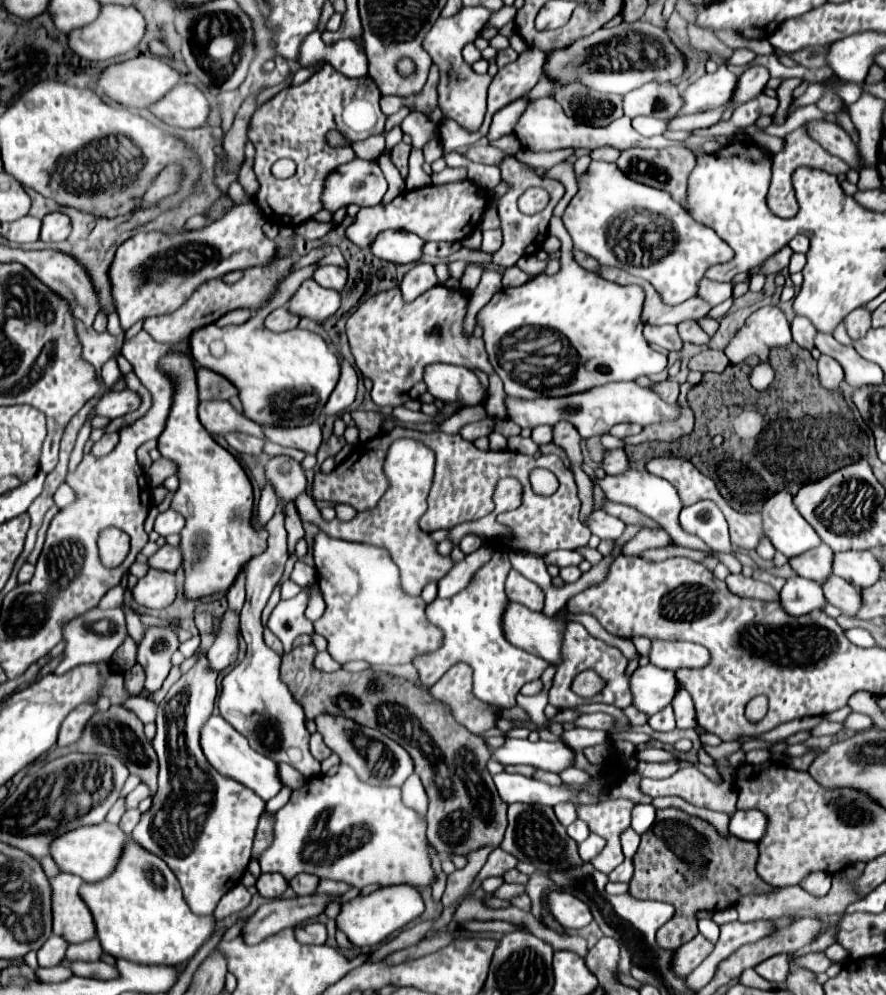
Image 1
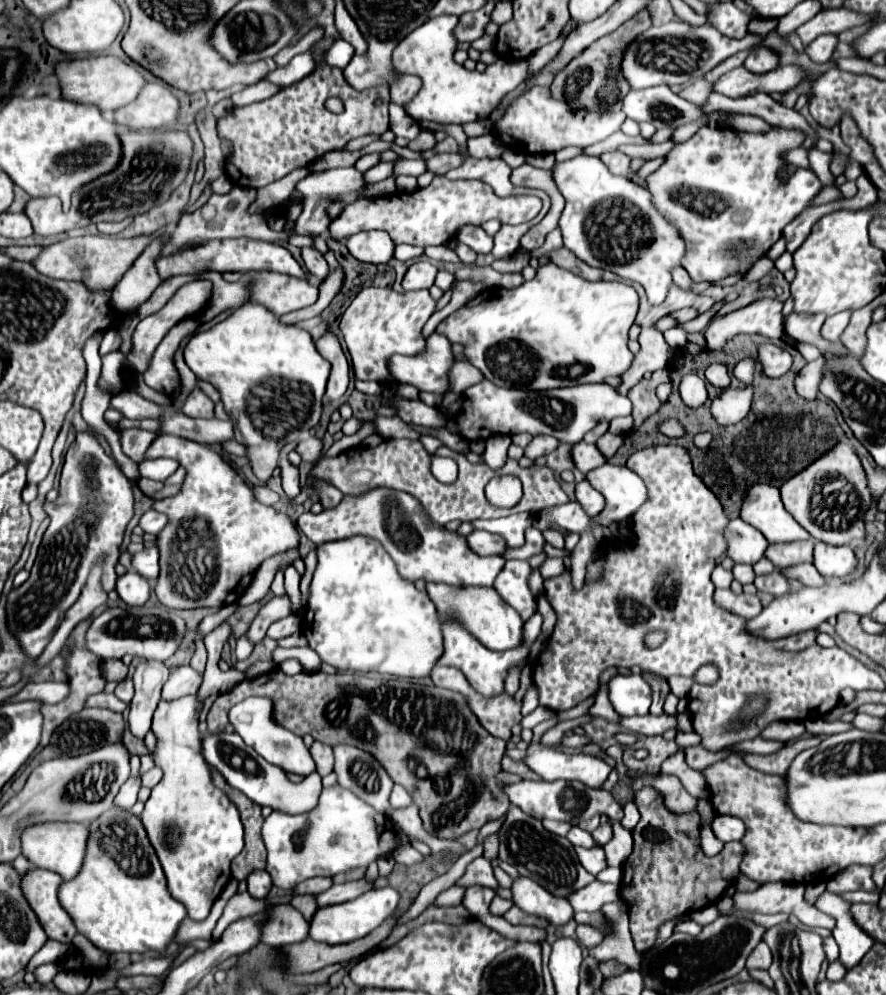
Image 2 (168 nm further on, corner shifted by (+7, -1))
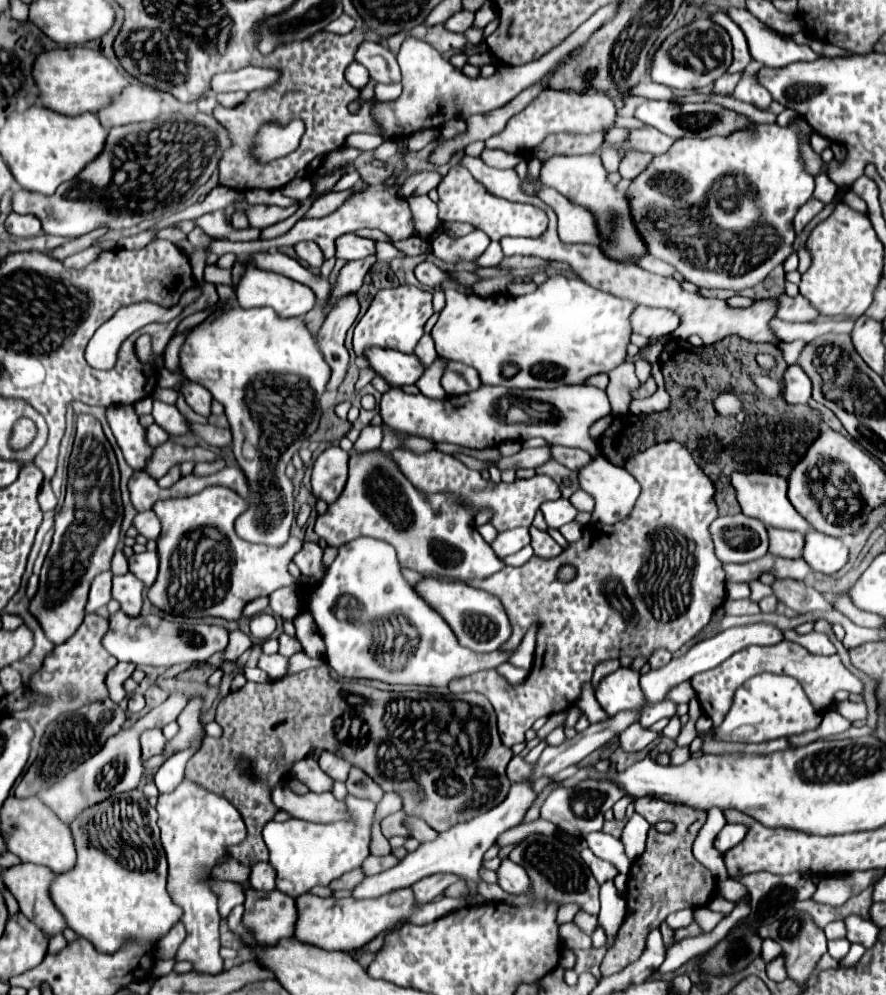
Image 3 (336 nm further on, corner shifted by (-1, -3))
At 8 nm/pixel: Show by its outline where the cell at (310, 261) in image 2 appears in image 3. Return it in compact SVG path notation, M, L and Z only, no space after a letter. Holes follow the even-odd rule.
M298 242L294 246L298 258L302 258L304 262L308 262L312 268L320 268L324 258L322 258L322 250L318 250L318 244L314 242Z

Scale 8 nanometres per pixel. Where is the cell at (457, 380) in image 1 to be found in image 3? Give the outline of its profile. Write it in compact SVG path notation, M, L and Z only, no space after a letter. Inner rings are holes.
M368 348L364 356L368 360L368 366L390 386L414 384L424 372L414 354L402 354L398 350L386 348Z

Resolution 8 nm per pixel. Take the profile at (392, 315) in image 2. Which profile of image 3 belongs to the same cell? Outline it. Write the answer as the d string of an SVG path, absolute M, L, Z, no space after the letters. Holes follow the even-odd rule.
M398 286L390 290L380 290L368 312L360 318L360 322L354 326L354 352L356 356L362 356L366 346L380 346L380 348L392 348L398 352L414 352L418 340L424 334L426 320L434 314L432 310L432 292L420 290L416 286Z

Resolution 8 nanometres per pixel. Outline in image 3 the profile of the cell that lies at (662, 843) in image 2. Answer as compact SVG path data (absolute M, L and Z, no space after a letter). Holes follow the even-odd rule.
M642 796L634 800L634 810L650 822L650 832L646 840L646 850L640 858L636 858L628 872L626 884L626 918L620 926L618 938L614 946L606 952L602 960L602 976L610 976L632 964L646 946L646 934L658 928L668 914L682 908L702 908L708 906L716 896L716 878L706 870L694 856L692 844L698 836L698 830L704 826L704 814L690 806L670 804L656 800L652 796ZM656 822L674 822L676 828L670 834L660 834L654 824Z

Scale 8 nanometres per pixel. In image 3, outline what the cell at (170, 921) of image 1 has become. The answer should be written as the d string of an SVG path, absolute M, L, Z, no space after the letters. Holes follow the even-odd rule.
M130 790L126 794L110 796L96 806L86 808L78 814L68 826L72 830L74 846L76 846L76 864L72 870L58 874L50 884L50 898L54 906L64 916L68 928L72 928L78 936L86 938L98 952L112 954L126 940L136 938L140 944L160 940L176 922L180 922L182 908L172 902L166 892L166 876L168 864L166 854L160 844L160 830L156 826L158 814L142 794L142 790Z

